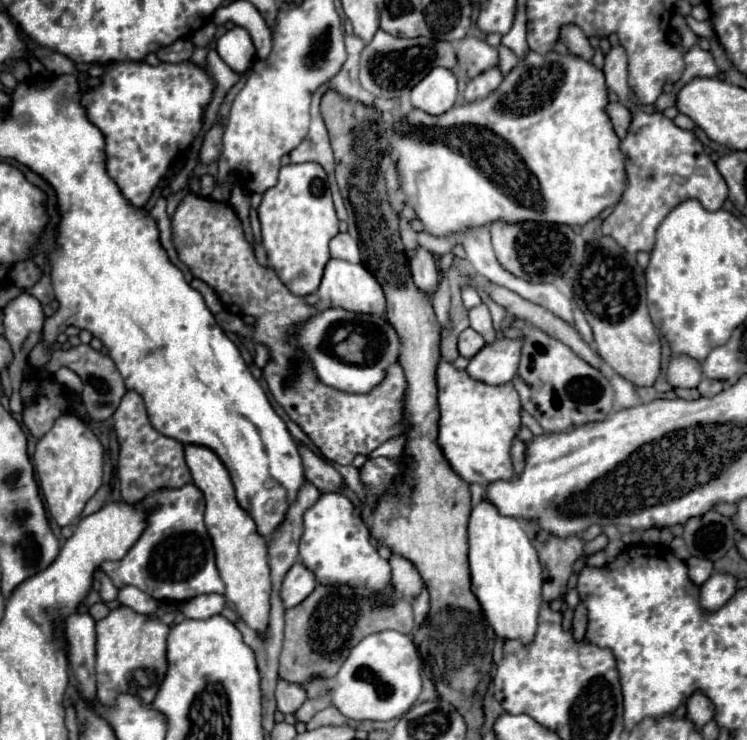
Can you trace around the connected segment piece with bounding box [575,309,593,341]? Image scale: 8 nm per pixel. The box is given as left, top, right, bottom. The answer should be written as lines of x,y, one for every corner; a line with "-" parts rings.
579,309
575,311
575,329
583,335
585,341
593,339
593,331
591,331
591,327
589,327
589,323
587,323
587,319
585,319
585,315
583,315

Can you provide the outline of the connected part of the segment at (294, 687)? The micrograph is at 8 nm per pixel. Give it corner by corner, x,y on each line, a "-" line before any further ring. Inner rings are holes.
279,679
277,683
277,709
279,711
295,713
303,705
305,699
307,699
307,691
303,685

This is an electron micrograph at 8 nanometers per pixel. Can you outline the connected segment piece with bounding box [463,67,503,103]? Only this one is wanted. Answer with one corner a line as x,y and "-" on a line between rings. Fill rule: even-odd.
491,67
467,83
463,97
467,103
471,103
471,99
483,99
483,95
487,95
487,91
495,91
495,87
499,87
501,81
503,81
503,75
499,67

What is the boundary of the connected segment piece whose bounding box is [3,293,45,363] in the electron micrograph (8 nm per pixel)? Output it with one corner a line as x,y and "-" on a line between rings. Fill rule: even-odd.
29,293
19,295
3,309
3,325
5,325
5,339
11,343
17,363
23,353
23,345
31,333
41,333
45,321
42,305

